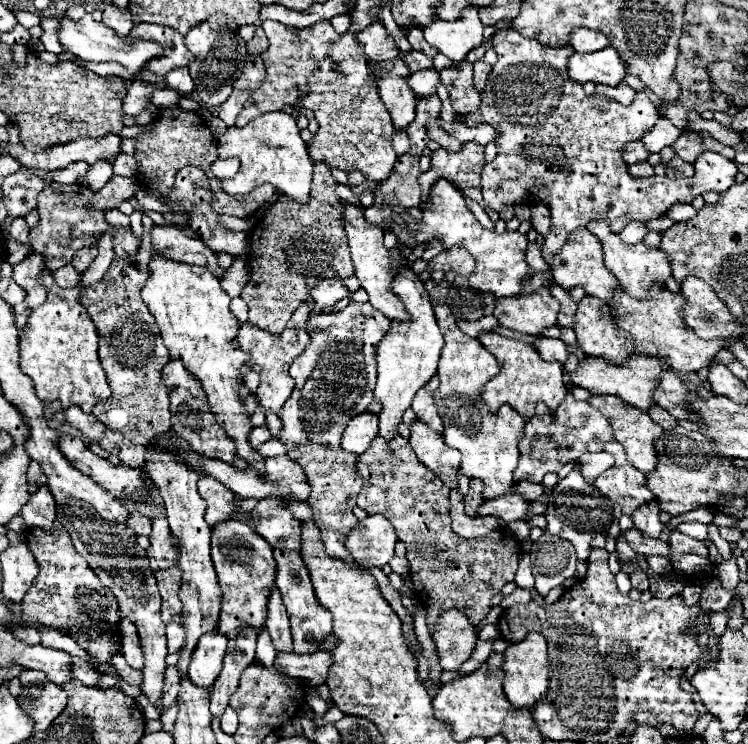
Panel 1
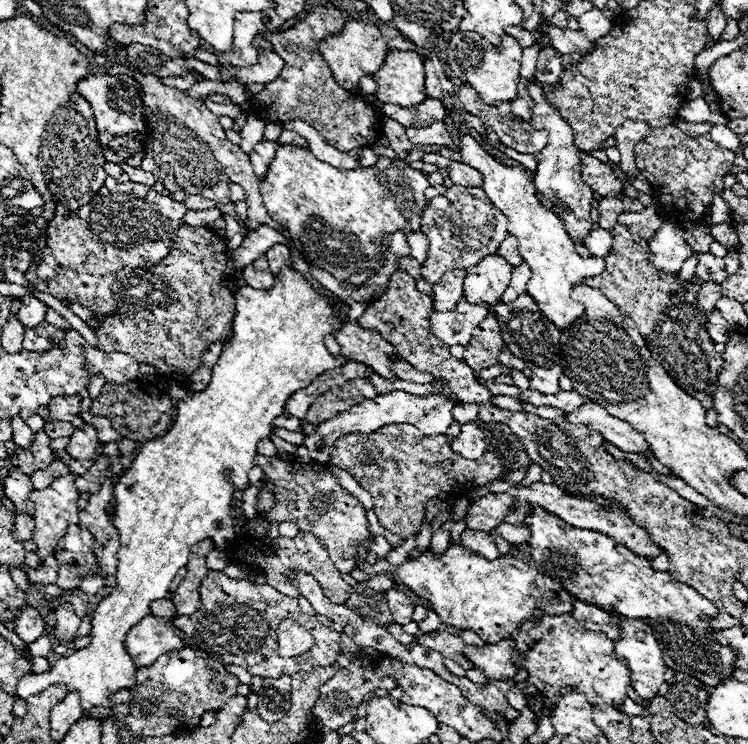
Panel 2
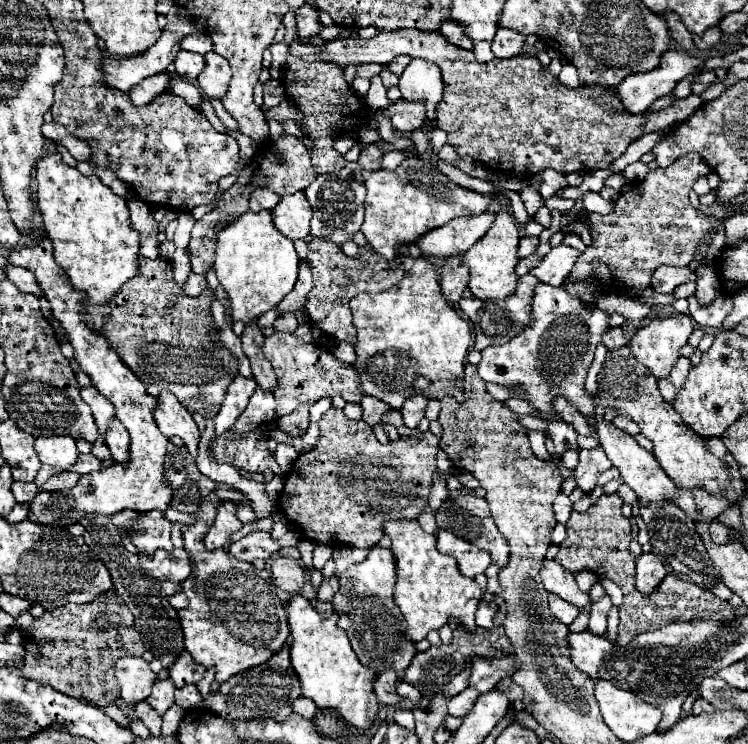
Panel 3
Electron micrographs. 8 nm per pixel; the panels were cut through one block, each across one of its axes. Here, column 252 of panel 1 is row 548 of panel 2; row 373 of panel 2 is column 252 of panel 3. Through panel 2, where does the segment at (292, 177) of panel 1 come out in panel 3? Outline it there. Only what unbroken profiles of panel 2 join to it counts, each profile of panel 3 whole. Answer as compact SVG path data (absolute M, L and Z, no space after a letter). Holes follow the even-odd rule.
M246 212L246 216L240 216L240 220L228 224L218 234L214 270L220 286L228 294L232 322L244 322L248 326L264 312L276 308L278 302L294 288L298 264L300 258L292 240L274 228L270 212Z

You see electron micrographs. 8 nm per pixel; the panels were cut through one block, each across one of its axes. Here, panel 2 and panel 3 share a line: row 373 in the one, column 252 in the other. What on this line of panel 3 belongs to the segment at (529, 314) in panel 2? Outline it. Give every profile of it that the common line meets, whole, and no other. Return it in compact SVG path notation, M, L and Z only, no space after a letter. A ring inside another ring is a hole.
M248 534L240 542L230 544L230 554L244 562L254 560L270 560L274 552L280 550L280 542L274 540L270 534Z

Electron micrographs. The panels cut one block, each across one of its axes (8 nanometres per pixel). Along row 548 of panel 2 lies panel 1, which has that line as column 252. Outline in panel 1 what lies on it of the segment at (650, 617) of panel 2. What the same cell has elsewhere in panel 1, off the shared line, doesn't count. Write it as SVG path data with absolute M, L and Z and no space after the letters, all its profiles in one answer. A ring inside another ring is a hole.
M226 520L224 524L212 528L212 562L222 590L218 632L232 638L236 632L240 632L240 628L244 628L244 624L260 630L266 624L268 596L276 580L276 560L272 556L272 546L246 522Z

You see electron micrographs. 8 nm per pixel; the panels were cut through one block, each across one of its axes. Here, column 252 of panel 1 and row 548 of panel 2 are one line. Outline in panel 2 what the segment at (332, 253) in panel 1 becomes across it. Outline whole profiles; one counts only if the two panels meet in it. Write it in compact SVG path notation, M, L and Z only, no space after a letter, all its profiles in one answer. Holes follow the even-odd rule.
M300 532L294 538L282 538L282 536L278 536L276 540L270 540L268 536L256 538L256 536L250 536L250 534L240 534L230 544L228 552L230 552L230 558L232 558L234 564L248 566L248 568L264 574L266 580L268 580L268 584L276 586L286 596L292 596L292 598L300 596L298 586L288 580L288 574L292 570L302 570L306 574L312 574L318 580L318 584L322 586L324 596L330 598L336 604L344 604L348 600L348 596L352 594L352 586L342 580L340 572L336 570L334 562L330 560L326 548L320 544L320 538L316 538L312 532Z

